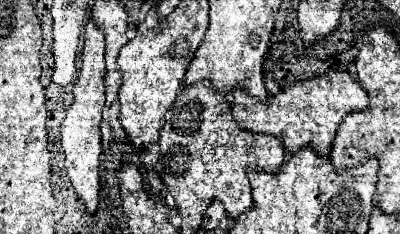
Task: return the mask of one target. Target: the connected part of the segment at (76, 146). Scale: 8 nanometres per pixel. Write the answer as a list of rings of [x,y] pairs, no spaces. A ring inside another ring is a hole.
[[[89,20],[85,26],[85,38],[83,38],[83,52],[77,54],[75,60],[75,80],[67,84],[67,90],[75,94],[73,102],[67,104],[67,108],[59,110],[59,144],[63,144],[63,156],[67,156],[67,176],[71,176],[71,196],[75,196],[75,204],[83,204],[87,212],[97,212],[99,206],[99,164],[101,164],[101,110],[103,104],[107,104],[105,96],[105,36],[99,32],[95,20]]]

